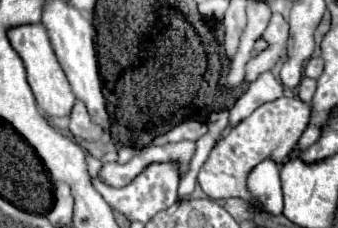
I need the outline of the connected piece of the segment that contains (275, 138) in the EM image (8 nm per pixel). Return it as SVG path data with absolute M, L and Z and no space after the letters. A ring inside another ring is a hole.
M282 97L274 103L258 107L258 111L254 111L250 119L246 119L246 123L240 123L238 127L230 129L230 133L220 139L212 149L208 161L198 173L198 183L204 193L212 199L240 197L244 201L250 201L250 193L246 191L246 175L266 155L274 155L278 163L284 163L290 151L294 149L294 143L298 143L302 131L306 129L306 123L310 121L310 111L310 105L302 103L298 97Z

